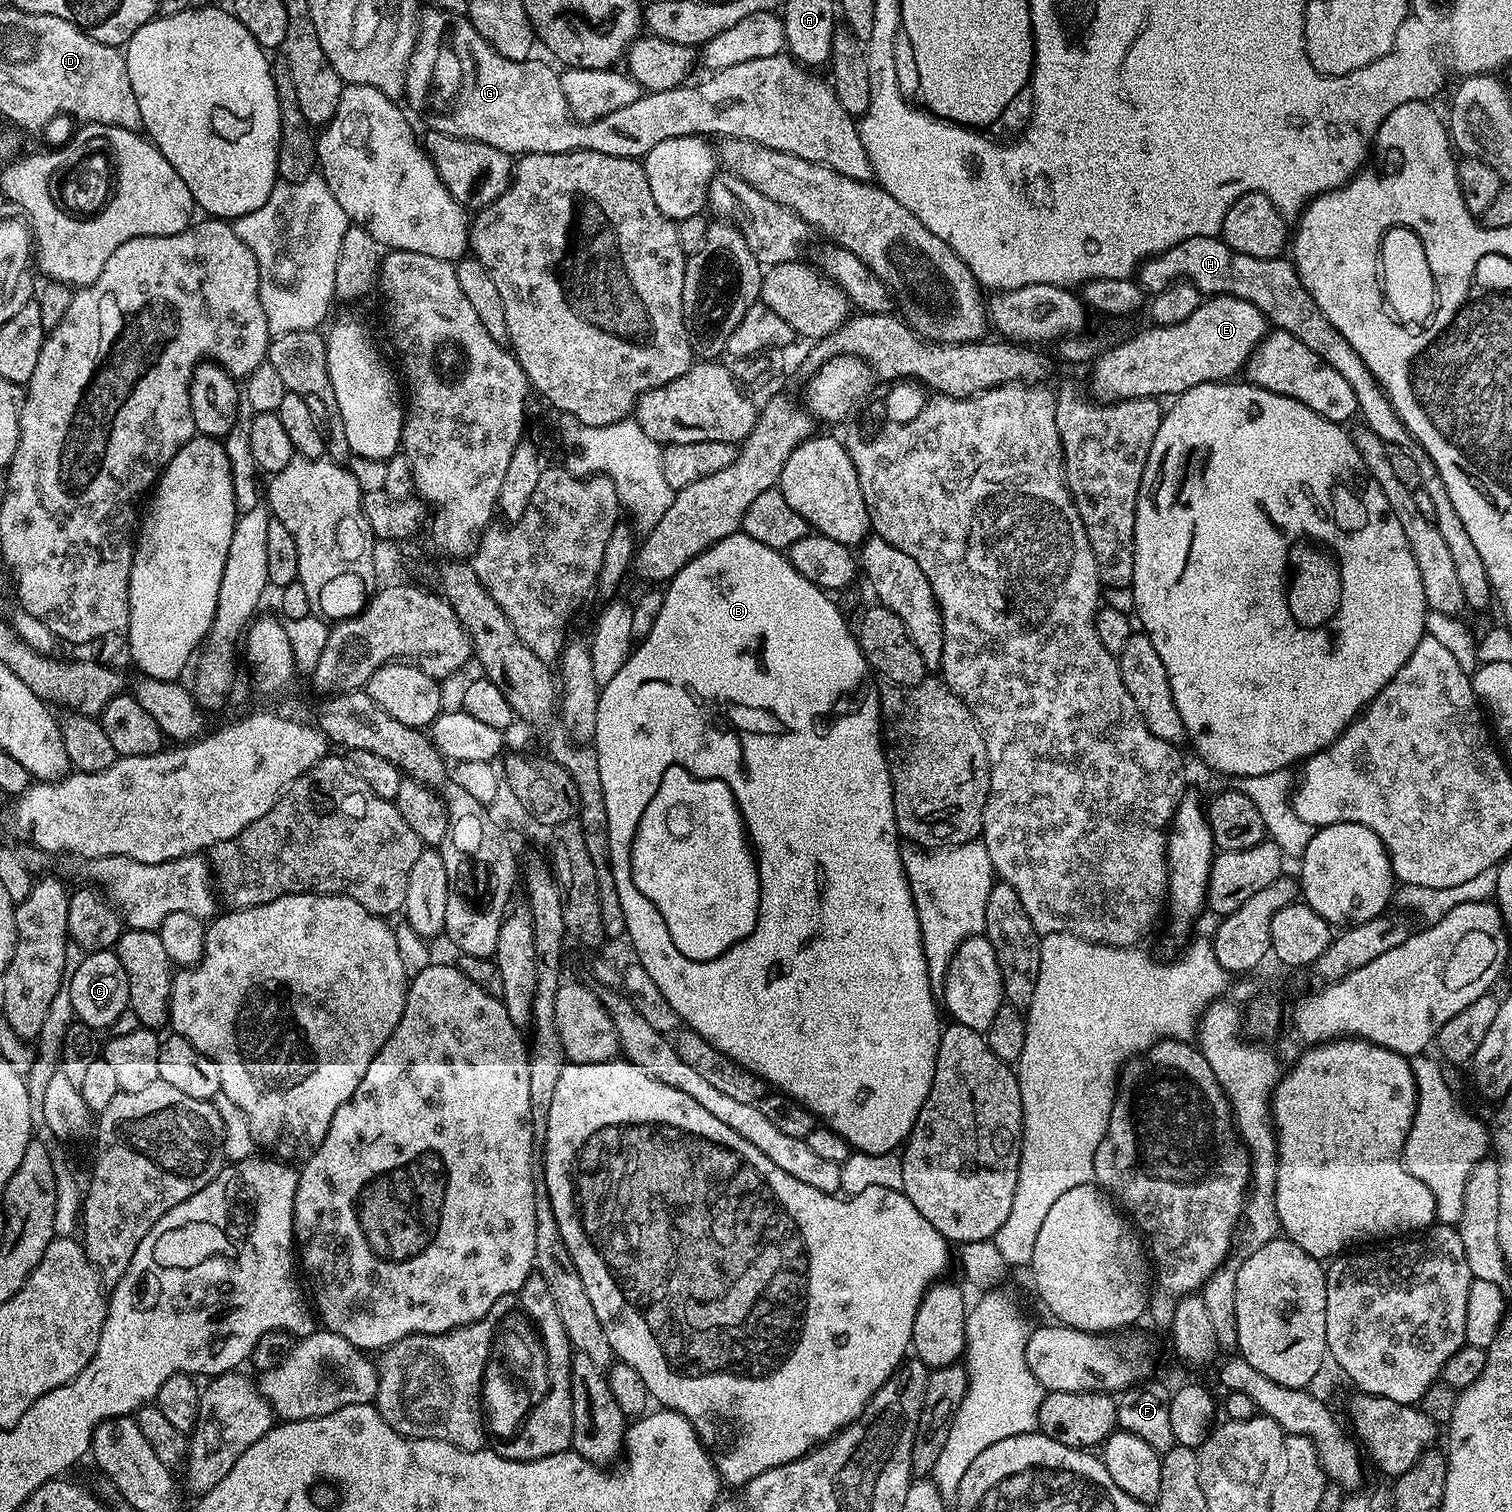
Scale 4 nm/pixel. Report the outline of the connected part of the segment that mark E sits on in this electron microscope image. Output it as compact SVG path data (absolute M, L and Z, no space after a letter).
M1210 296L1201 299L1198 308L1177 324L1149 327L1145 332L1140 332L1113 348L1105 347L1100 355L1091 361L1093 388L1090 388L1090 392L1097 401L1133 400L1143 396L1175 398L1181 392L1199 384L1231 381L1235 377L1232 375L1247 365L1250 354L1270 331L1268 319L1262 314L1262 310L1258 310L1258 306L1254 306L1254 302L1246 302L1233 296Z

